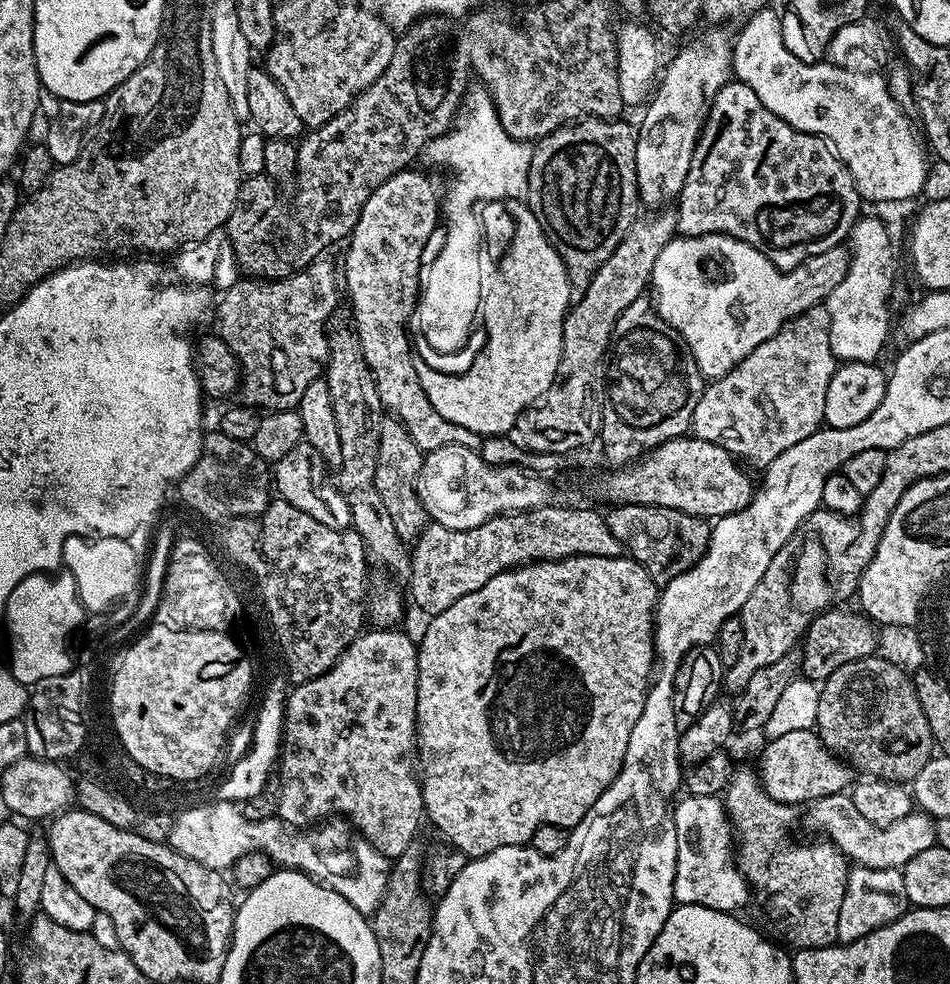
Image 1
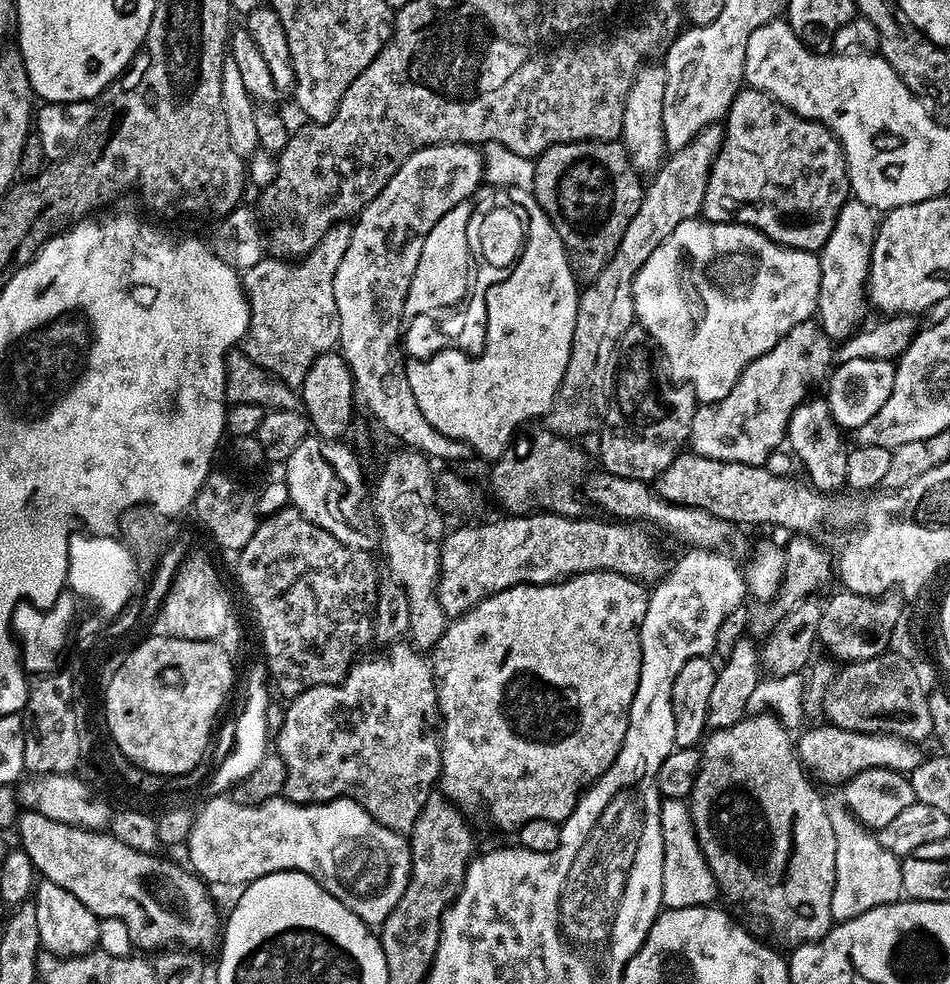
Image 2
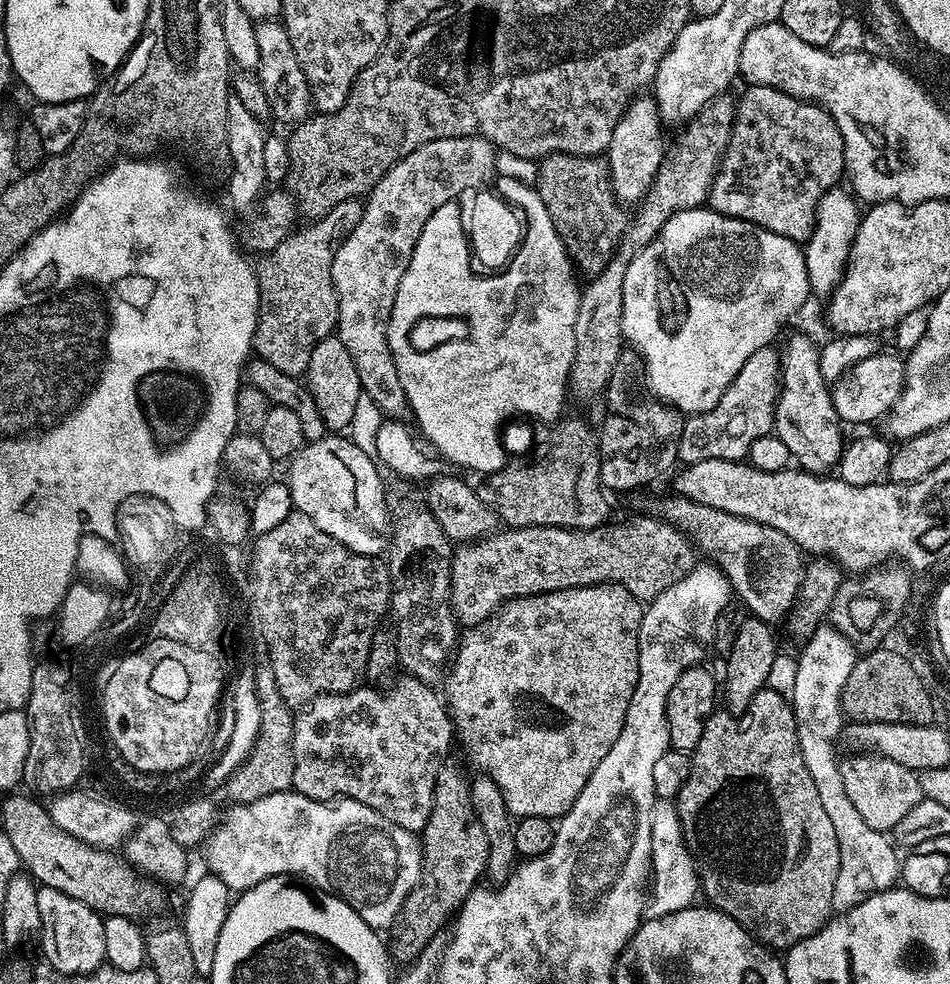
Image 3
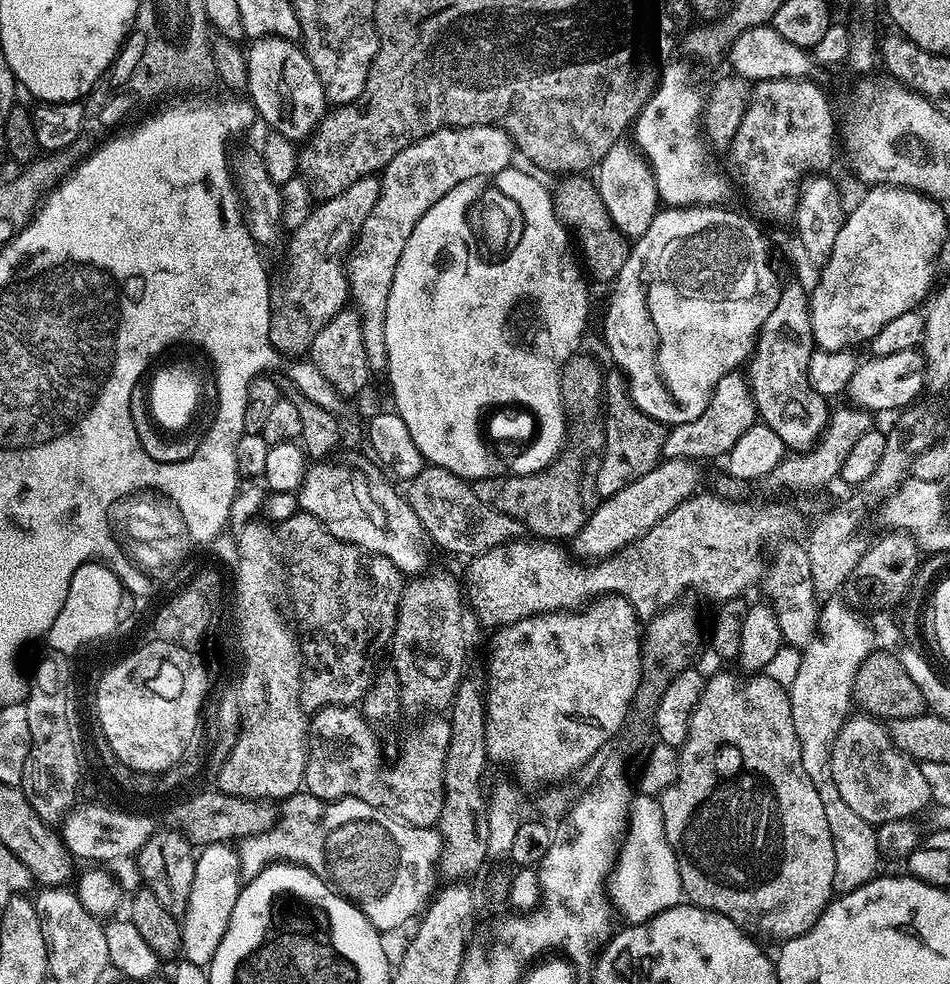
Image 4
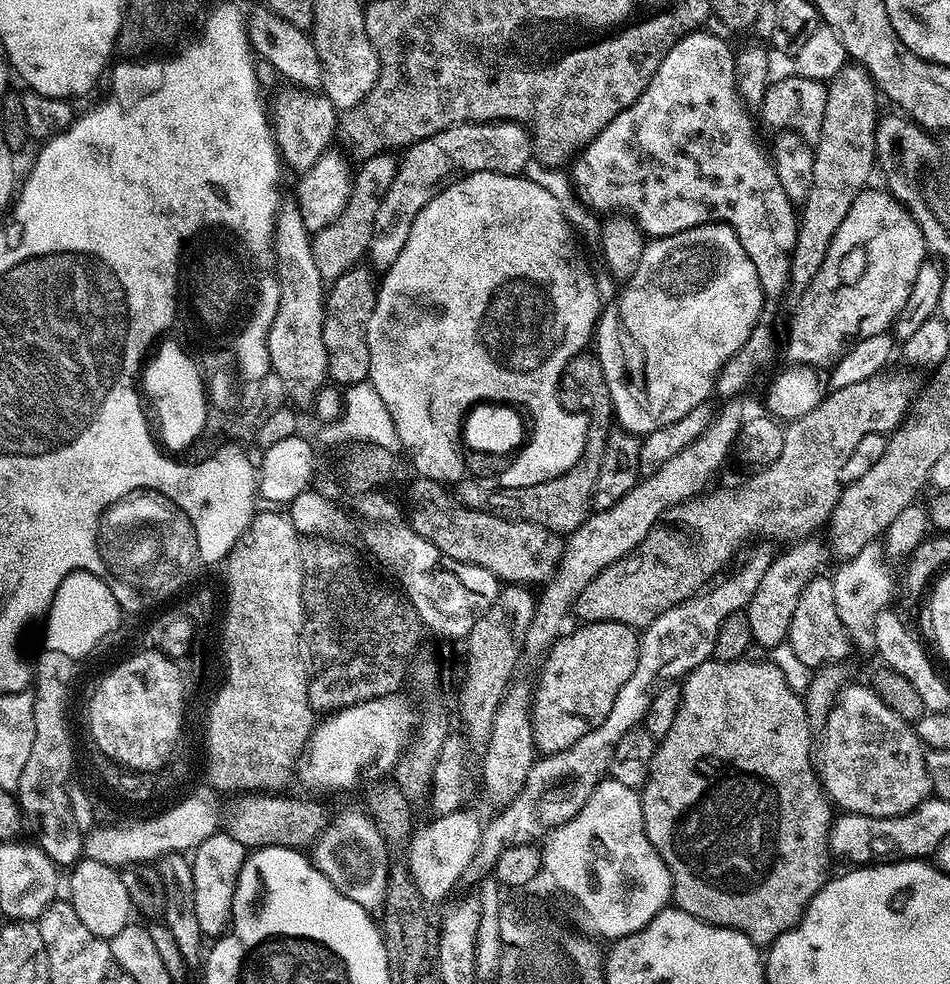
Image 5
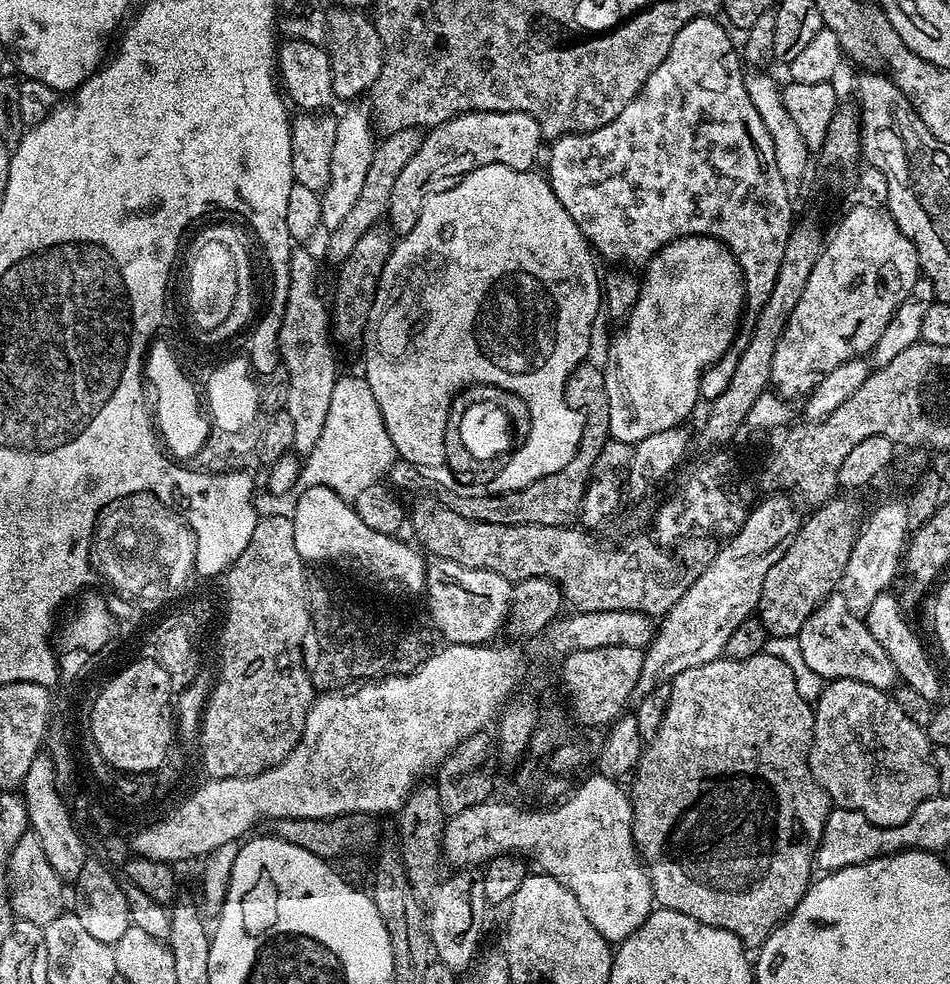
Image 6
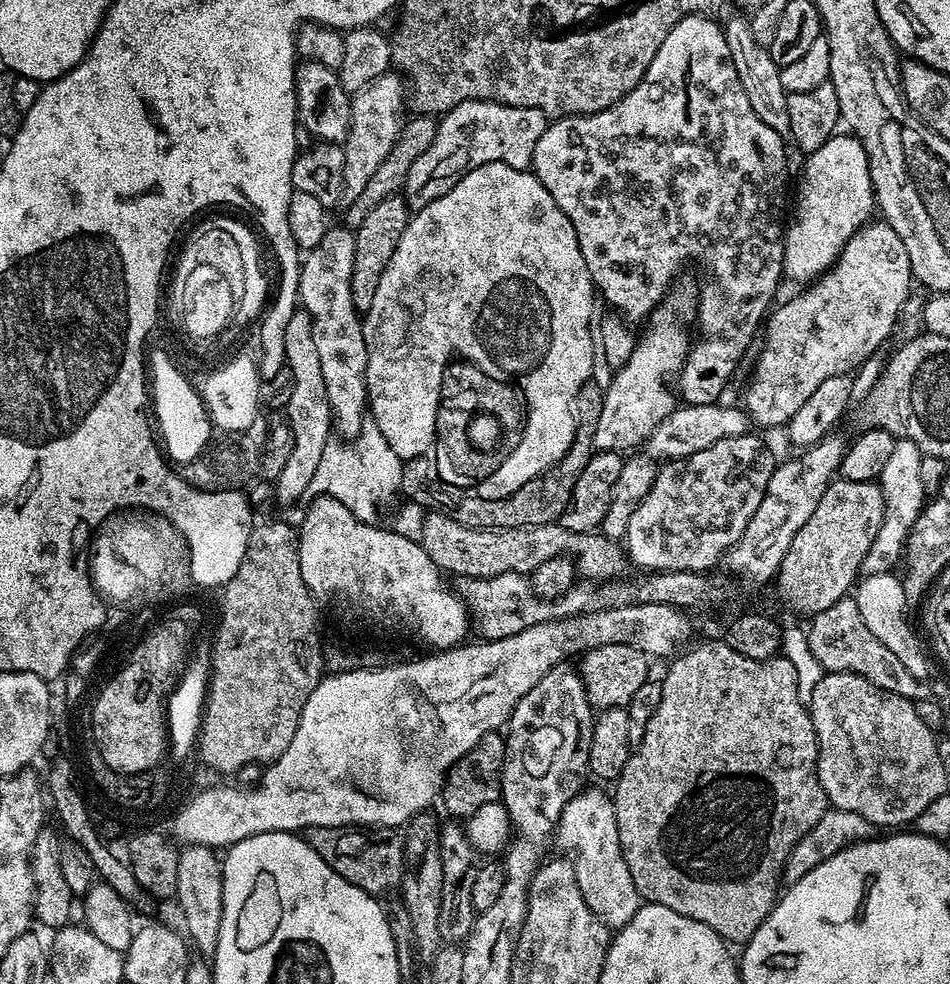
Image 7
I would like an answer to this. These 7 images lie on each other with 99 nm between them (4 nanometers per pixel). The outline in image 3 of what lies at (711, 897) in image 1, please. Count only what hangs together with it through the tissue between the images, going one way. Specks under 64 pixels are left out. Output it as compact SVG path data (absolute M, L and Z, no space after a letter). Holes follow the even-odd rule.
M657 799L652 807L652 864L650 869L650 890L652 897L646 900L646 912L649 917L665 916L689 907L698 896L696 868L688 847L684 844L684 835L680 829L680 819L672 800Z

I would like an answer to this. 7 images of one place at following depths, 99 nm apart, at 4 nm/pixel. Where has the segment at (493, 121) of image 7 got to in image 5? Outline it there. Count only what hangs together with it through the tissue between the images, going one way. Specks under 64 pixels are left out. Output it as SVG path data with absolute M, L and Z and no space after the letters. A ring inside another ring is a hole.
M493 122L491 124L455 124L453 128L442 130L422 142L412 145L399 157L394 174L394 182L390 182L390 190L386 190L386 198L378 206L378 214L372 231L372 241L366 253L372 259L371 267L383 274L398 262L398 254L402 254L402 246L406 246L406 238L410 238L410 226L414 226L414 218L442 190L459 182L464 176L473 176L476 172L503 172L505 174L523 173L528 160L533 159L532 138L528 129L521 124L511 122Z

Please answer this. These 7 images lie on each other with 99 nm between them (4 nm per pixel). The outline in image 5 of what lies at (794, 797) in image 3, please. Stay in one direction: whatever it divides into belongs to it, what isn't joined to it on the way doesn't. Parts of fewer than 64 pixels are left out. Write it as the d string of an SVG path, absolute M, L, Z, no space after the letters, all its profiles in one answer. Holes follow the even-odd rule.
M710 658L684 677L678 718L674 718L670 734L666 734L663 740L655 745L651 774L642 787L640 801L646 834L654 850L668 867L672 879L671 903L686 914L703 920L705 924L732 928L735 932L746 934L746 938L750 938L758 946L771 946L782 934L786 934L799 924L804 911L808 909L808 903L816 897L820 887L830 879L828 837L831 834L834 808L825 793L817 765L814 763L814 736L812 740L814 732L809 725L801 693L786 686L786 678L782 678L782 670L778 670L778 666L774 666L771 662L764 661L763 664L760 660L752 659L741 658L722 662Z

